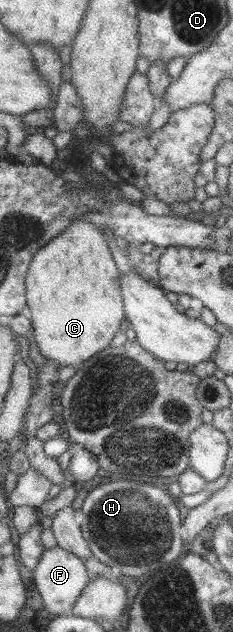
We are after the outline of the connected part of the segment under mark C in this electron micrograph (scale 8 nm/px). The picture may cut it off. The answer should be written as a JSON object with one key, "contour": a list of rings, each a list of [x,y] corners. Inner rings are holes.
{"contour":[[[76,220],[34,253],[25,277],[26,306],[30,309],[33,338],[40,354],[62,367],[79,368],[86,360],[110,347],[125,318],[121,296],[121,273],[113,260],[103,230],[90,222]]]}

